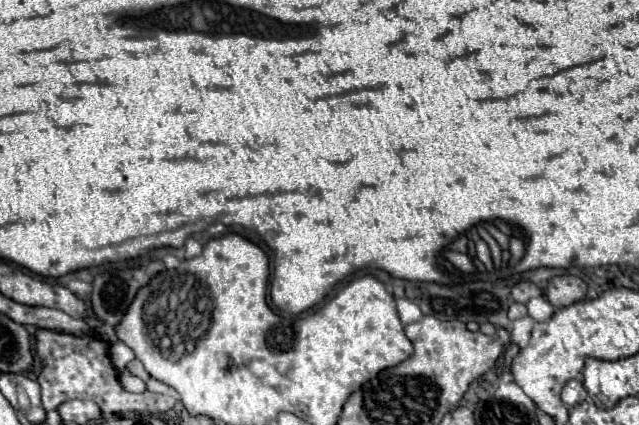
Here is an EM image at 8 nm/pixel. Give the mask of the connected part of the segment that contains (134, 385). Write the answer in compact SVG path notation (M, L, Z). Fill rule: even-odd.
M127 370L123 372L121 376L121 386L127 390L127 392L133 392L133 394L139 394L139 392L145 392L145 382L137 376L131 376Z

